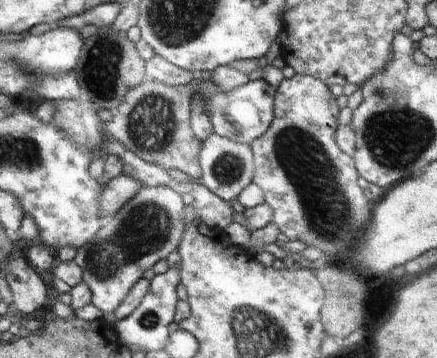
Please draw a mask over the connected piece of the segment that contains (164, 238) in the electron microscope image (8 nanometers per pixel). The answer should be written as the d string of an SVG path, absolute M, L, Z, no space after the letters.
M156 184L143 185L141 191L135 194L121 210L113 217L102 223L101 230L91 238L87 245L77 248L74 262L82 268L82 280L89 286L92 293L92 304L102 311L106 317L118 309L126 299L135 284L141 281L143 273L151 269L157 261L165 259L171 251L177 249L181 237L184 237L185 223L183 223L183 199L181 194L171 187Z

